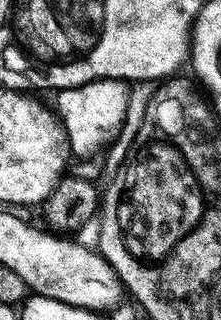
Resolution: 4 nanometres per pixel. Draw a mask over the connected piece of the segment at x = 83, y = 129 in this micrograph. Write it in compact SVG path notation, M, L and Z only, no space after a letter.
M93 79L82 87L68 87L57 92L56 114L66 129L70 154L82 159L114 142L128 109L130 88L120 79Z

